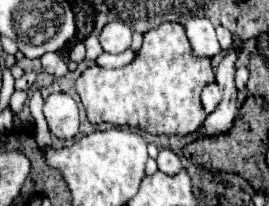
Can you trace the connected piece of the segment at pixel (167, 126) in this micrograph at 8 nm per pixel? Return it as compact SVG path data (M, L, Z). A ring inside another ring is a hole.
M162 23L144 33L142 49L132 63L120 69L102 69L98 65L84 69L76 79L76 93L92 123L140 127L148 133L186 135L194 133L206 117L200 103L200 91L208 83L214 83L212 59L196 59L192 55L184 25Z

